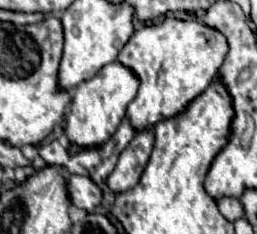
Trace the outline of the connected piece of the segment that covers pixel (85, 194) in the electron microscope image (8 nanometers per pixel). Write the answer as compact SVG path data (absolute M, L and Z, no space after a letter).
M69 175L67 185L69 185L69 195L71 195L73 205L93 211L97 205L103 203L103 191L89 177Z

